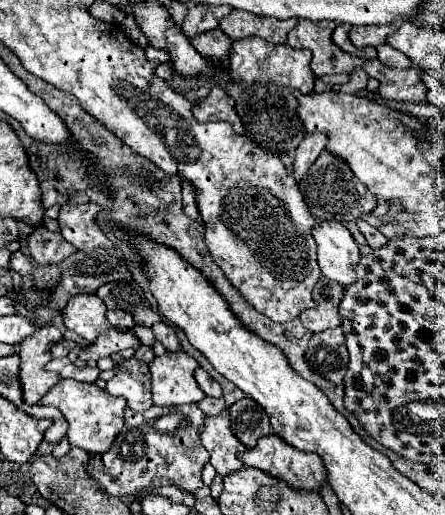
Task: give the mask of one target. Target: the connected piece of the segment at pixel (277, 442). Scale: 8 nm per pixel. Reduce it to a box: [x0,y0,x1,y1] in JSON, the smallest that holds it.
[243,434,327,490]

